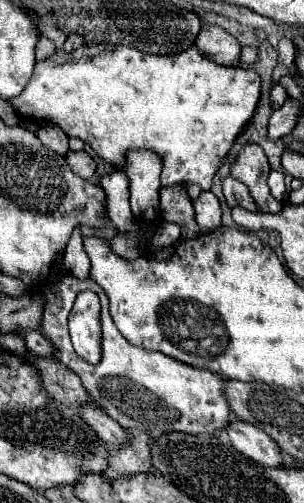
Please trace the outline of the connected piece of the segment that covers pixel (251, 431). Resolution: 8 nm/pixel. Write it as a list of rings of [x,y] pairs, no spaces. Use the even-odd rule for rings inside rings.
[[[236,420],[234,424],[230,424],[230,428],[226,428],[226,432],[232,440],[232,446],[246,458],[268,468],[286,466],[280,446],[260,428]]]

